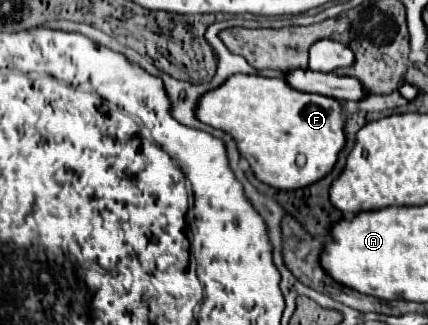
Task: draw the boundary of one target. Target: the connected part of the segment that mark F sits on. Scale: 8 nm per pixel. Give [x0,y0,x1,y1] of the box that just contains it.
[194,74,344,190]

